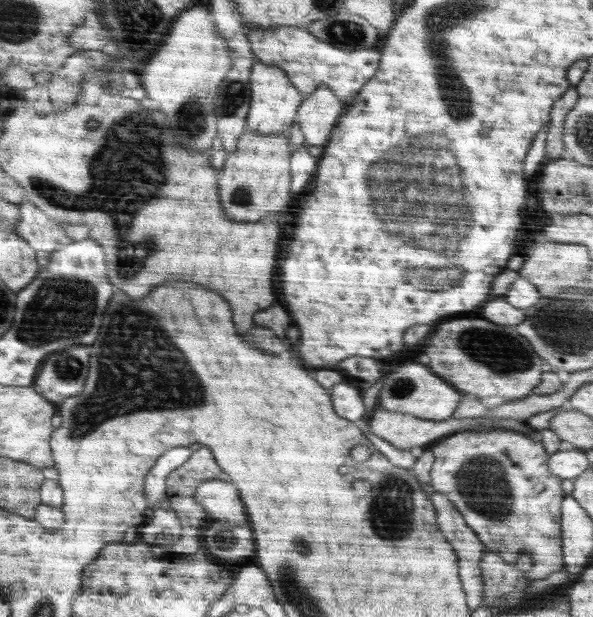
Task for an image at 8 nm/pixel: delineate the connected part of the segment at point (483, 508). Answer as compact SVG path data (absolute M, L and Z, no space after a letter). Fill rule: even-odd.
M465 430L464 432L460 432L460 434L455 434L455 436L450 436L448 440L444 440L441 444L436 444L435 448L430 449L429 451L432 451L435 455L435 464L431 468L431 485L432 488L434 488L435 492L440 492L440 494L444 494L446 497L448 497L456 507L456 510L459 510L459 513L463 516L465 523L474 530L474 532L477 534L477 537L482 541L482 544L486 546L486 549L490 549L490 551L494 551L498 553L505 561L508 561L508 563L516 563L516 560L518 560L518 556L520 554L529 554L532 555L533 561L532 565L530 566L530 570L526 572L527 580L543 580L543 578L546 578L550 576L552 573L559 571L564 567L564 556L563 556L563 548L562 548L562 532L561 532L561 504L562 499L564 498L565 494L562 492L562 486L560 486L560 483L562 483L563 478L558 478L558 476L552 476L552 472L548 472L548 454L546 454L546 450L544 450L544 446L541 444L540 438L537 436L537 433L534 434L524 434L522 432L510 430L510 432L504 432L504 430L475 430L475 431L468 431Z

